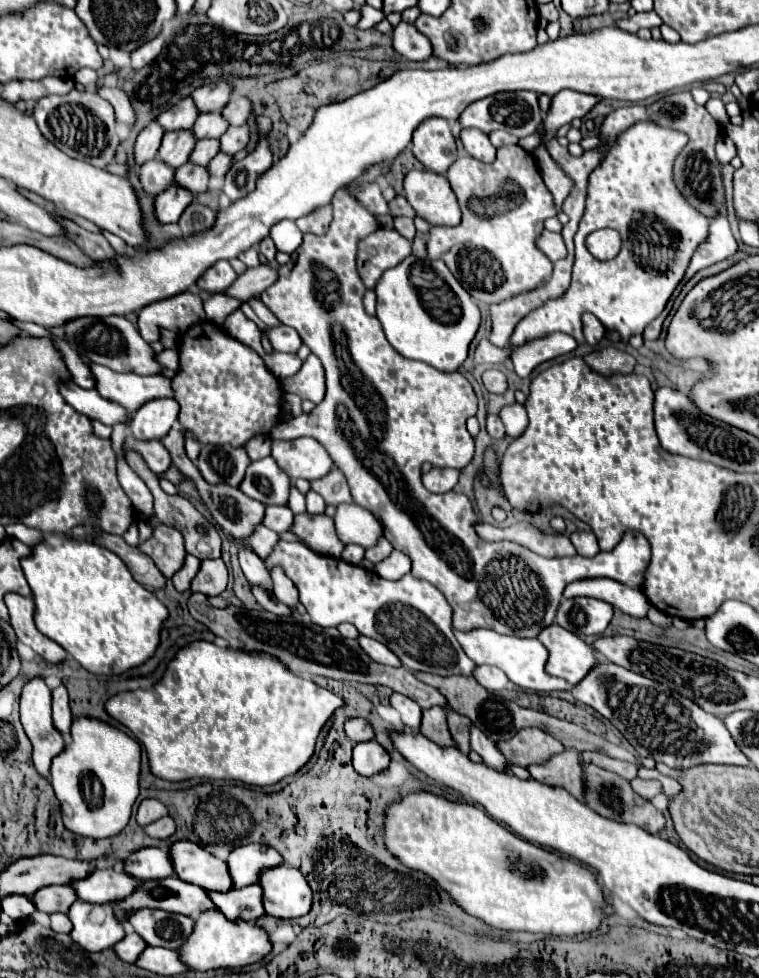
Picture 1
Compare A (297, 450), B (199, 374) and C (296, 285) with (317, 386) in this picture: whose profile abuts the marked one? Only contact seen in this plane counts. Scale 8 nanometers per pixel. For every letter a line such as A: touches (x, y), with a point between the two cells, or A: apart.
A: apart
B: touches (282, 387)
C: touches (324, 375)

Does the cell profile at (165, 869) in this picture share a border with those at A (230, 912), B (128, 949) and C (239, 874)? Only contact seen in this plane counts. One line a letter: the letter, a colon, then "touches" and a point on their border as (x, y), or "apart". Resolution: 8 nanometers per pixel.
A: apart
B: apart
C: apart

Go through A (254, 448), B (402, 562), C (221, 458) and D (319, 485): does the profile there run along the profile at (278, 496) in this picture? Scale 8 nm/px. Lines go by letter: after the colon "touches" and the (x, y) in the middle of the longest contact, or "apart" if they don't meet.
A: touches (261, 458)
B: apart
C: touches (244, 473)
D: apart

